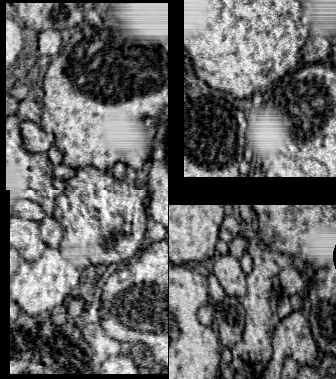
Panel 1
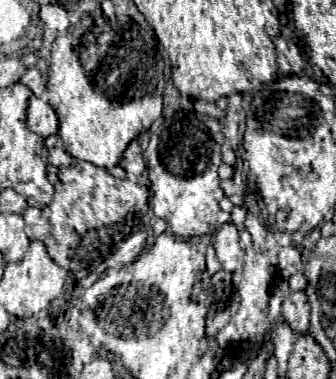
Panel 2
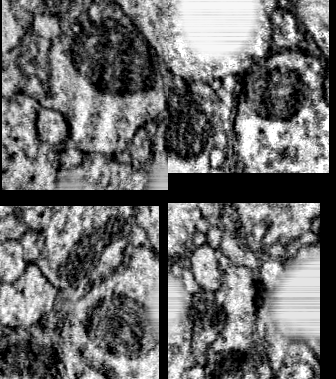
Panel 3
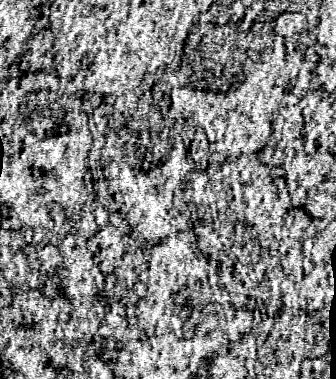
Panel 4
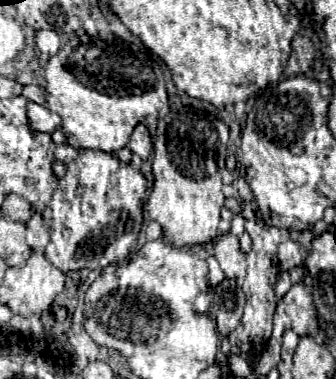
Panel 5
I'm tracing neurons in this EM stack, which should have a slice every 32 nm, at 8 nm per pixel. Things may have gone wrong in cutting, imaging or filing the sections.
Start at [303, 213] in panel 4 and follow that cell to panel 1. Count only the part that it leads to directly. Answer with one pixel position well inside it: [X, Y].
[51, 230]

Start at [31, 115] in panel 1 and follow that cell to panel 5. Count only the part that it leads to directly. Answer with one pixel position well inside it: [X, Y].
[32, 94]

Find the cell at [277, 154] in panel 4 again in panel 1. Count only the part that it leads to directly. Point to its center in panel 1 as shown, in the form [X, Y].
[63, 173]

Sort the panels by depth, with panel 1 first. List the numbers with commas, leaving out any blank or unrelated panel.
1, 5, 2, 3, 4

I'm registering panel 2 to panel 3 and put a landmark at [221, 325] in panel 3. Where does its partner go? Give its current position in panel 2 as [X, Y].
[233, 310]

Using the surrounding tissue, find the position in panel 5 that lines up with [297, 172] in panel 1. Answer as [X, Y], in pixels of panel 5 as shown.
[281, 178]

